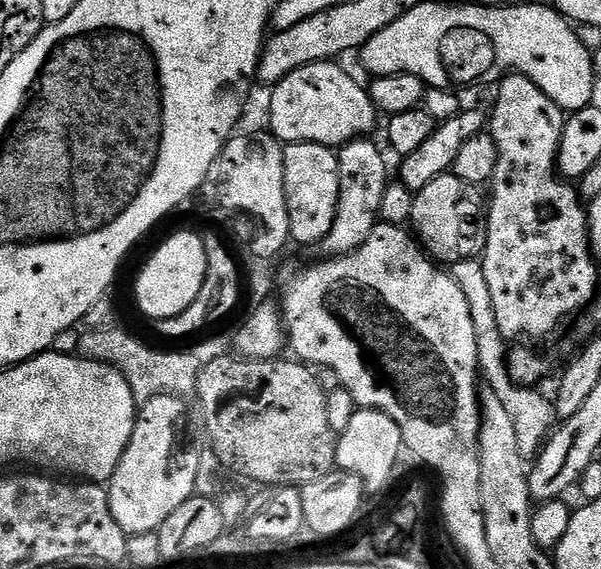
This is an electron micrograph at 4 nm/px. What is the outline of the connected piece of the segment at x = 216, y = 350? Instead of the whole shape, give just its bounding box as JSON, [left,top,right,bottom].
[78,326,229,405]

